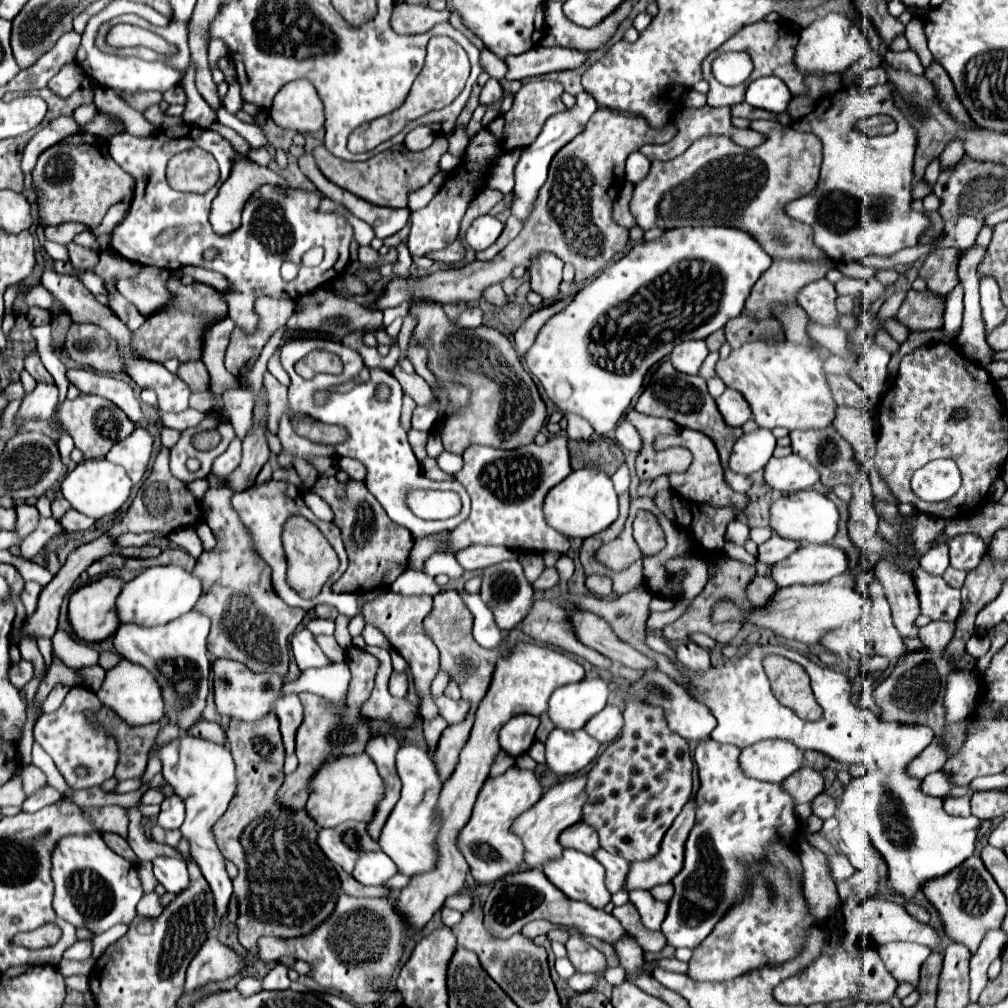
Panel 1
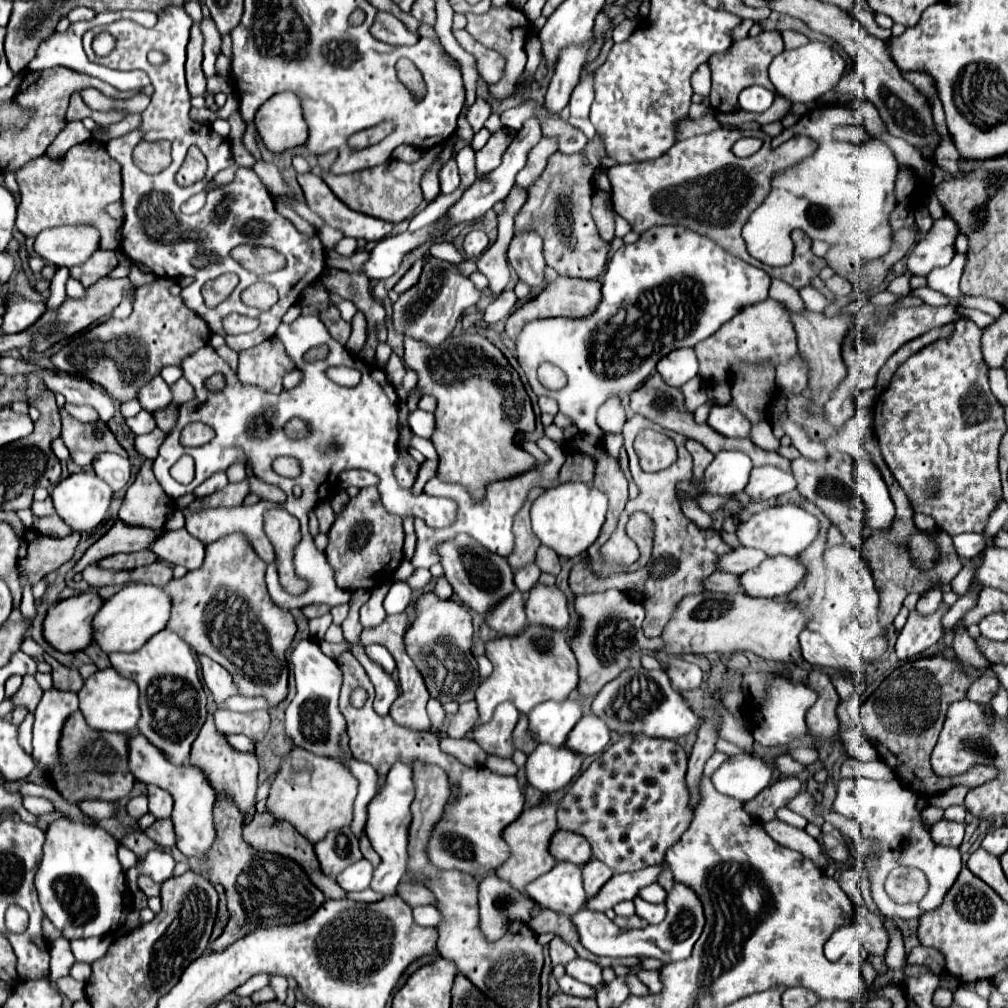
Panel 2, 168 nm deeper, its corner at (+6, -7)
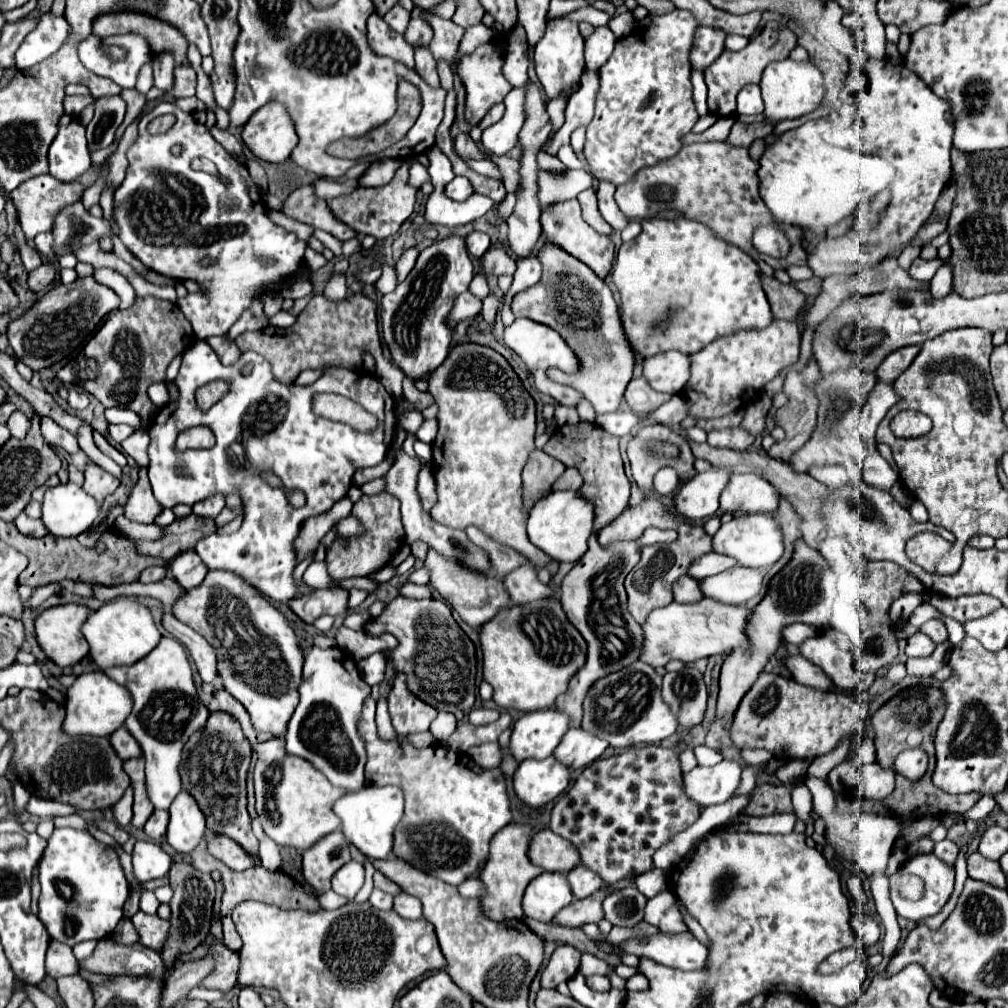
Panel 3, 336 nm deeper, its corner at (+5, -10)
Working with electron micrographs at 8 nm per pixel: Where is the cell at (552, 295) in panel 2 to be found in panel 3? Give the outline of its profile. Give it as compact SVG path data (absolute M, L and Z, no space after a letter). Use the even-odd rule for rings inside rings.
M541 246L537 260L543 266L541 280L513 296L513 314L517 318L531 318L535 322L551 326L579 358L579 370L575 374L551 368L547 376L559 384L567 384L579 390L595 406L597 414L615 412L623 400L623 392L633 376L635 354L621 330L621 316L613 292L603 278L597 278L589 266L581 260L565 254L559 246Z

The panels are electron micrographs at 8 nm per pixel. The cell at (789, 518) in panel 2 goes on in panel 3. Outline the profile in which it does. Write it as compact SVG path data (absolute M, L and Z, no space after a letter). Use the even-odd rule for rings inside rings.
M745 514L735 516L731 522L723 524L717 534L713 536L713 552L725 554L737 560L739 566L747 568L767 568L775 564L783 554L783 540L781 530L777 528L777 522L773 514Z

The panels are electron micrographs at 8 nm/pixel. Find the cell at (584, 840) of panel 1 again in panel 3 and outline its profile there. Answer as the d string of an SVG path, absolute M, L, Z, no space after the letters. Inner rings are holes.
M543 828L533 836L533 842L529 842L529 860L545 872L567 874L579 864L579 854L569 840Z

